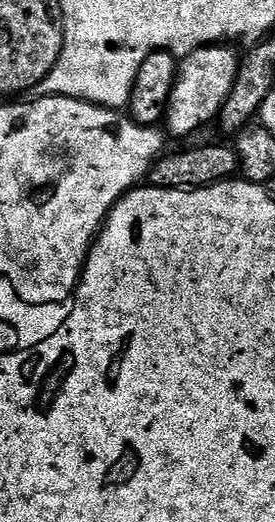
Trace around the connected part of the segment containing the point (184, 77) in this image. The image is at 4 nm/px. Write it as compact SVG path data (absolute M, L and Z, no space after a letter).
M222 43L203 45L202 48L185 54L178 61L178 76L174 79L164 114L165 128L170 128L176 136L186 137L189 133L204 128L213 117L215 120L221 114L223 105L234 89L240 60L239 54L236 55L226 48L230 47Z

